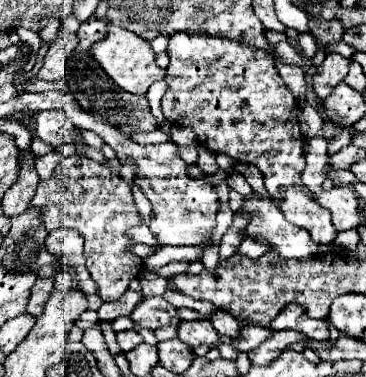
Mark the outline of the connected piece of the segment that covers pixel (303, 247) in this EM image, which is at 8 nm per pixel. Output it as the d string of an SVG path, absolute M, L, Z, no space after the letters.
M251 193L247 195L241 211L251 213L251 223L245 231L245 237L269 241L271 249L275 249L283 257L307 259L309 255L315 255L319 251L319 245L309 239L307 231L301 231L301 227L293 227L293 223L289 223L281 215L281 211L277 211L273 199L259 199L257 193Z

